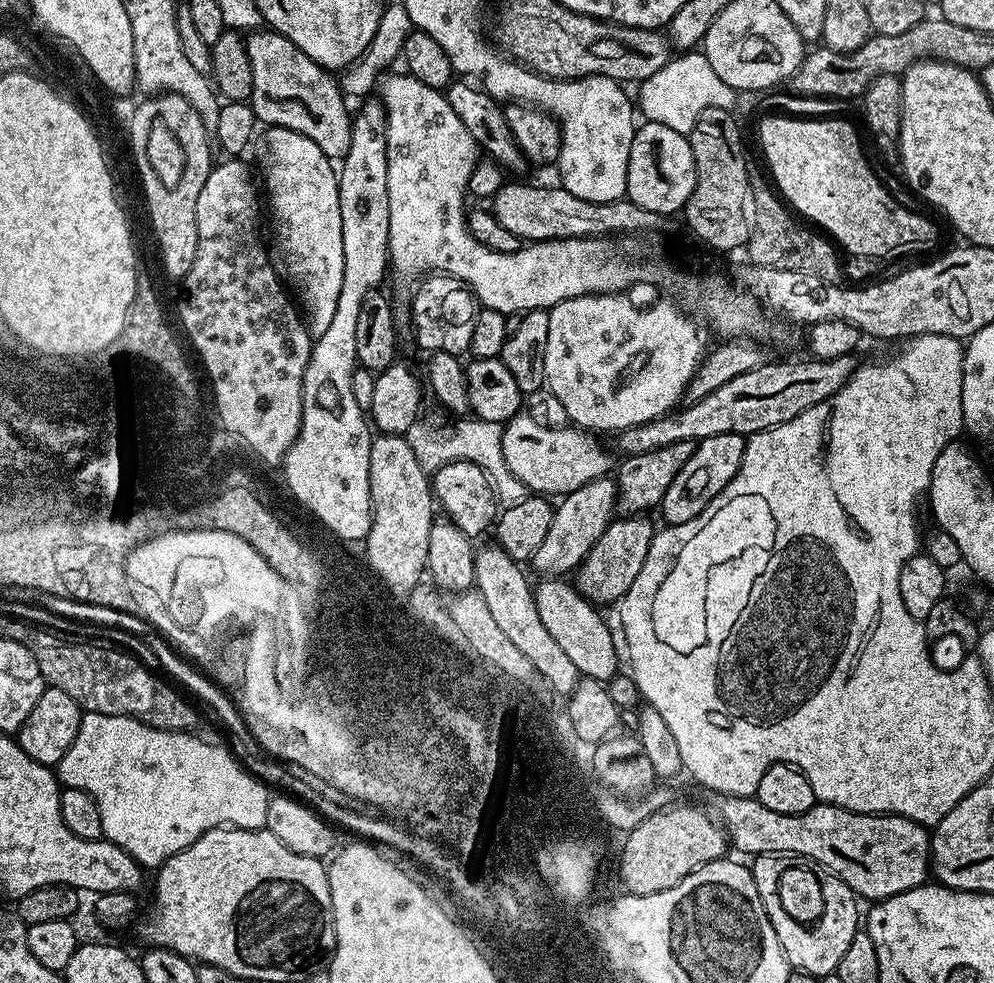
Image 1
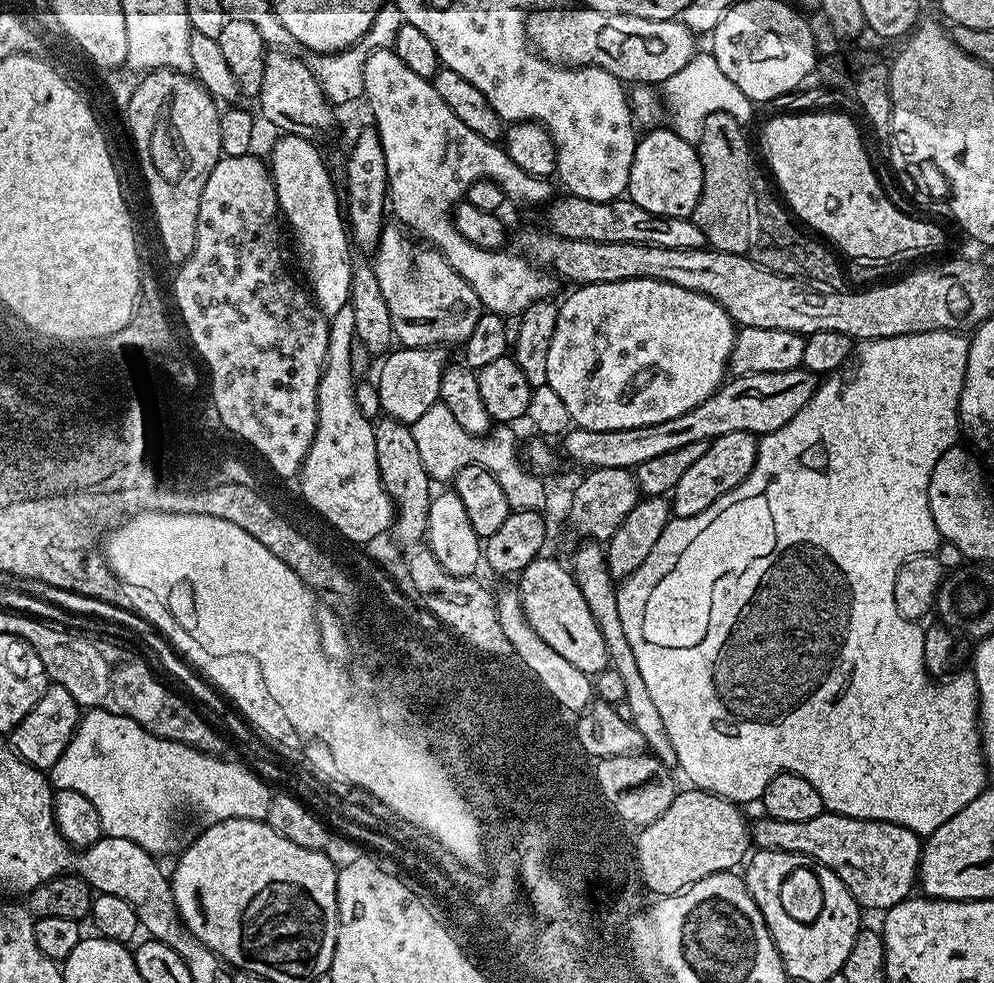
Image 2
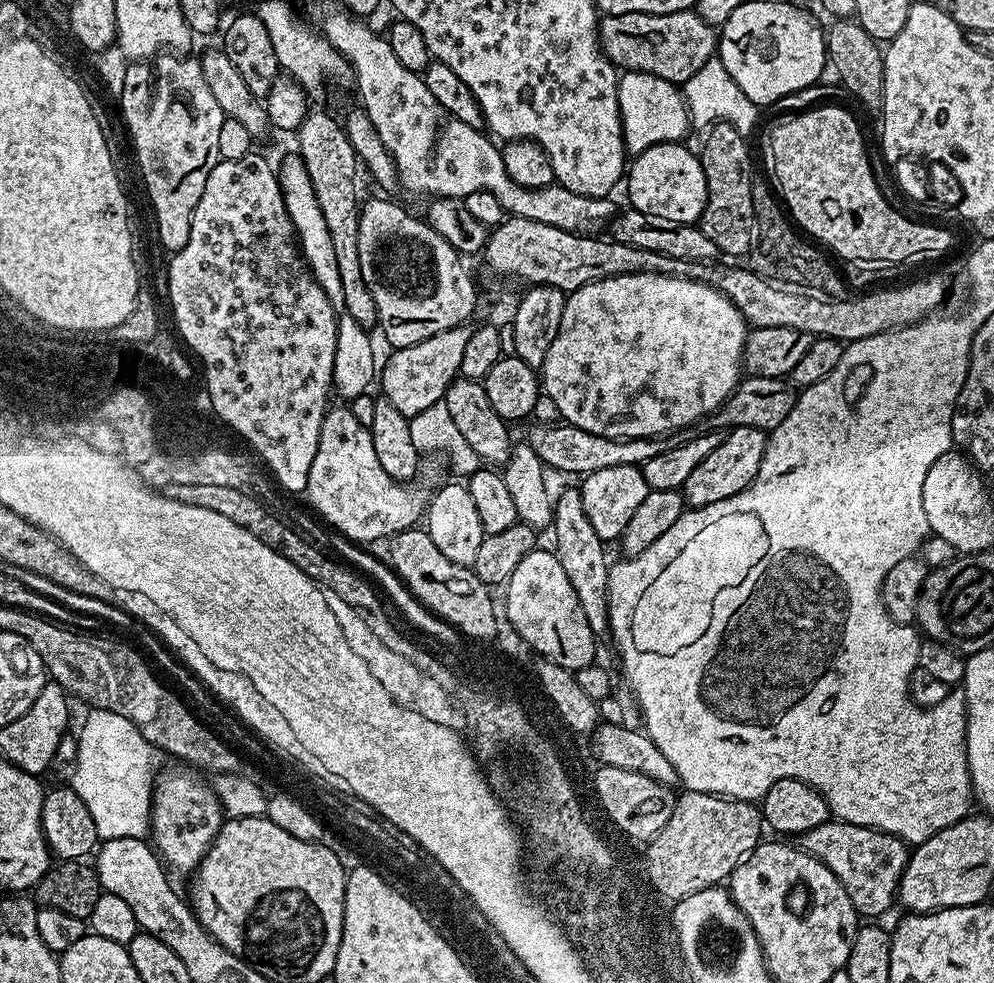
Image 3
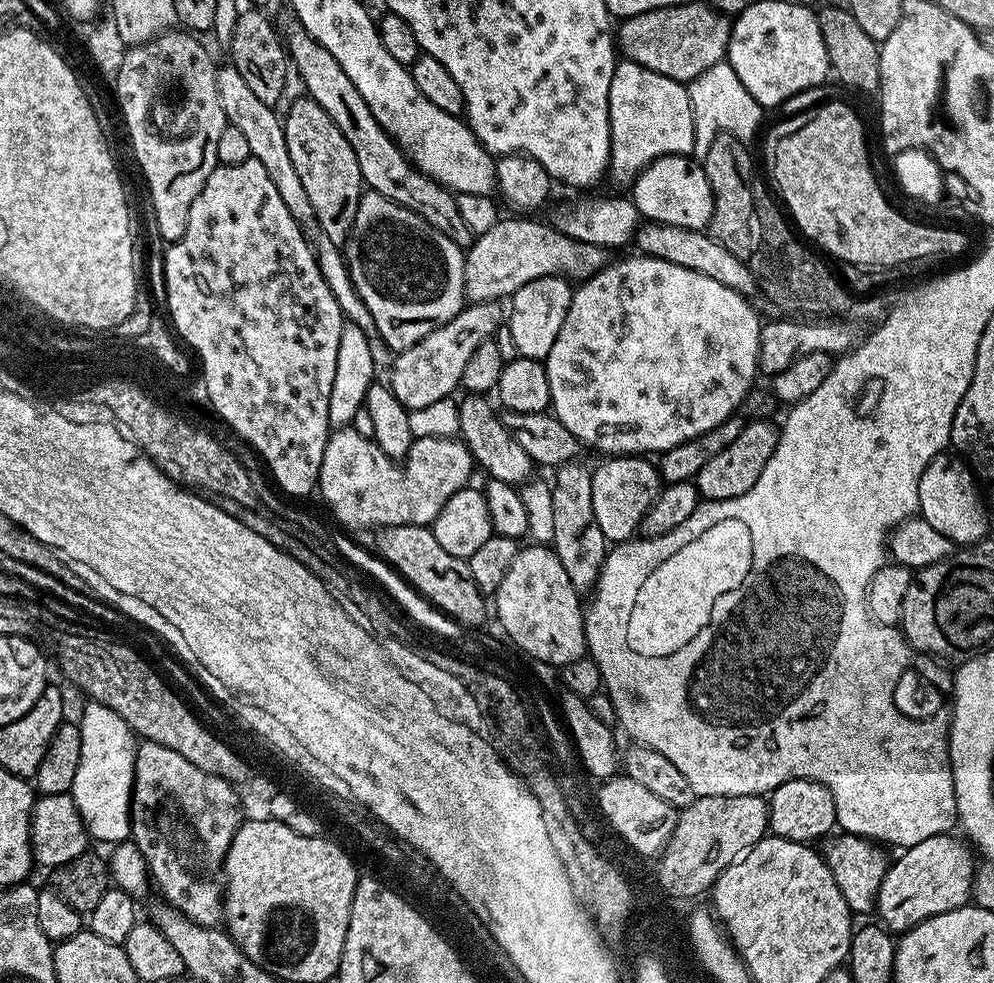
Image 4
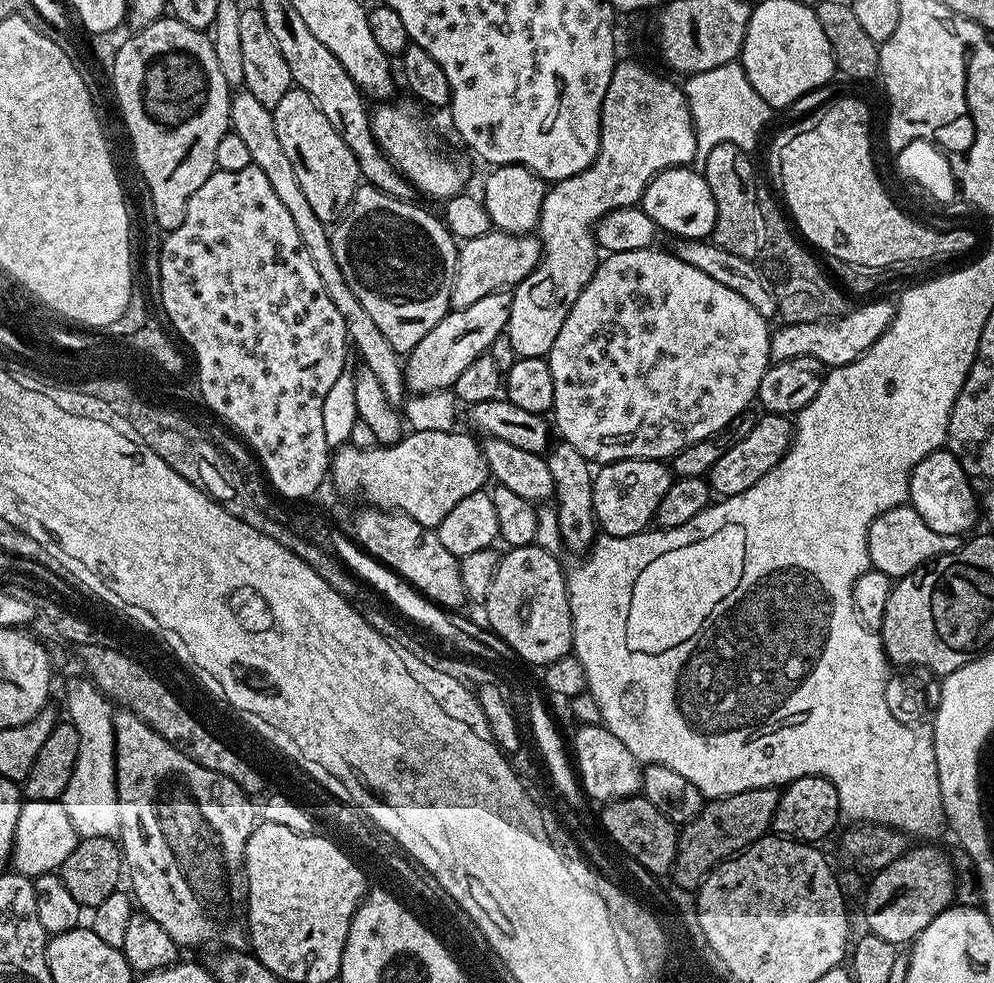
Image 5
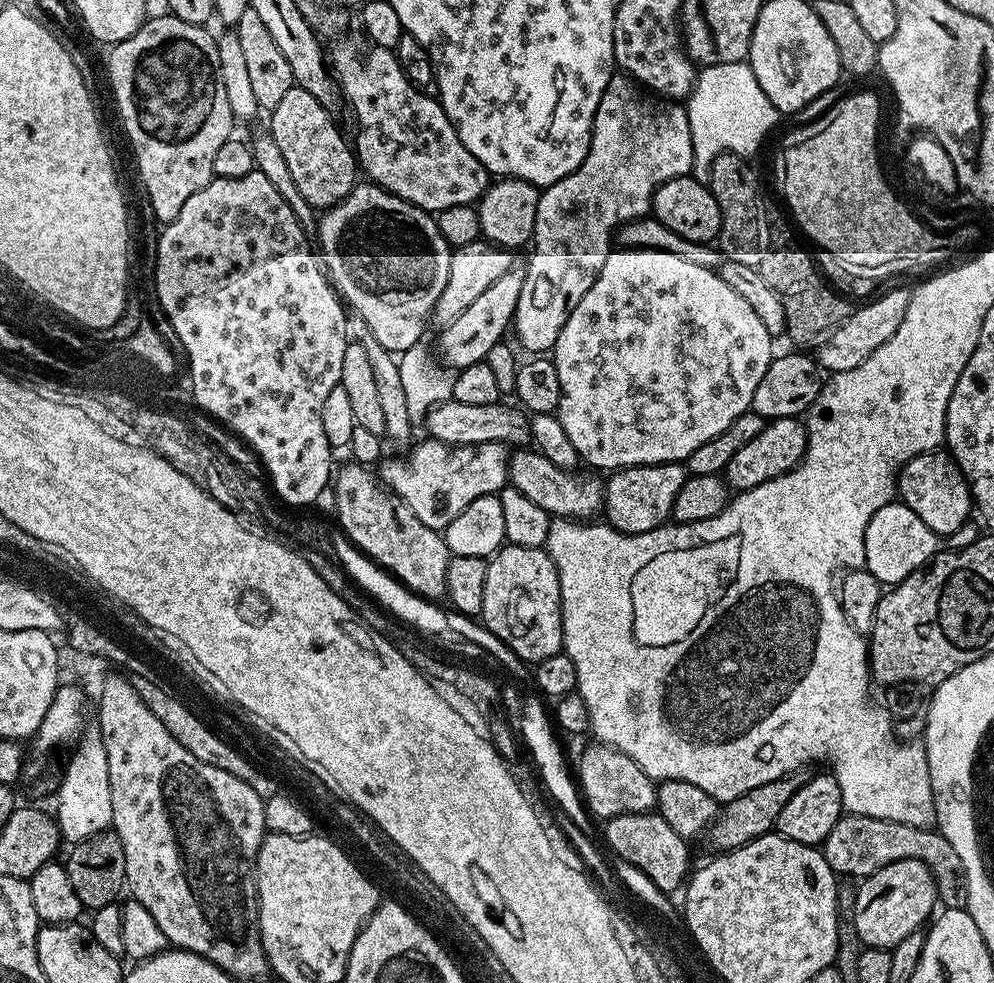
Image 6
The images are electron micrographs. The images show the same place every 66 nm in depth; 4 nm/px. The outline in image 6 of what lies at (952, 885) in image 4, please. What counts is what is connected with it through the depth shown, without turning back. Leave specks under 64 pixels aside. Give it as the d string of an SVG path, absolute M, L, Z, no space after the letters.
M918 859L890 862L872 876L861 879L858 886L852 924L861 945L870 948L892 949L906 938L906 934L921 931L938 908L935 878L927 865Z

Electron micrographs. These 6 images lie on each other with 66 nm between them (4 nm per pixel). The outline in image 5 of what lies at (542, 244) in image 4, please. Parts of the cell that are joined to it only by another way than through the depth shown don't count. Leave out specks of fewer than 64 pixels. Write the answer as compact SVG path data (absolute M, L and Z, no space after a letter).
M491 231L482 234L482 238L470 238L459 245L456 253L456 273L452 287L452 308L469 308L478 302L478 298L486 298L486 294L501 290L511 290L522 282L537 268L542 259L542 249L535 235L515 236L509 232Z

